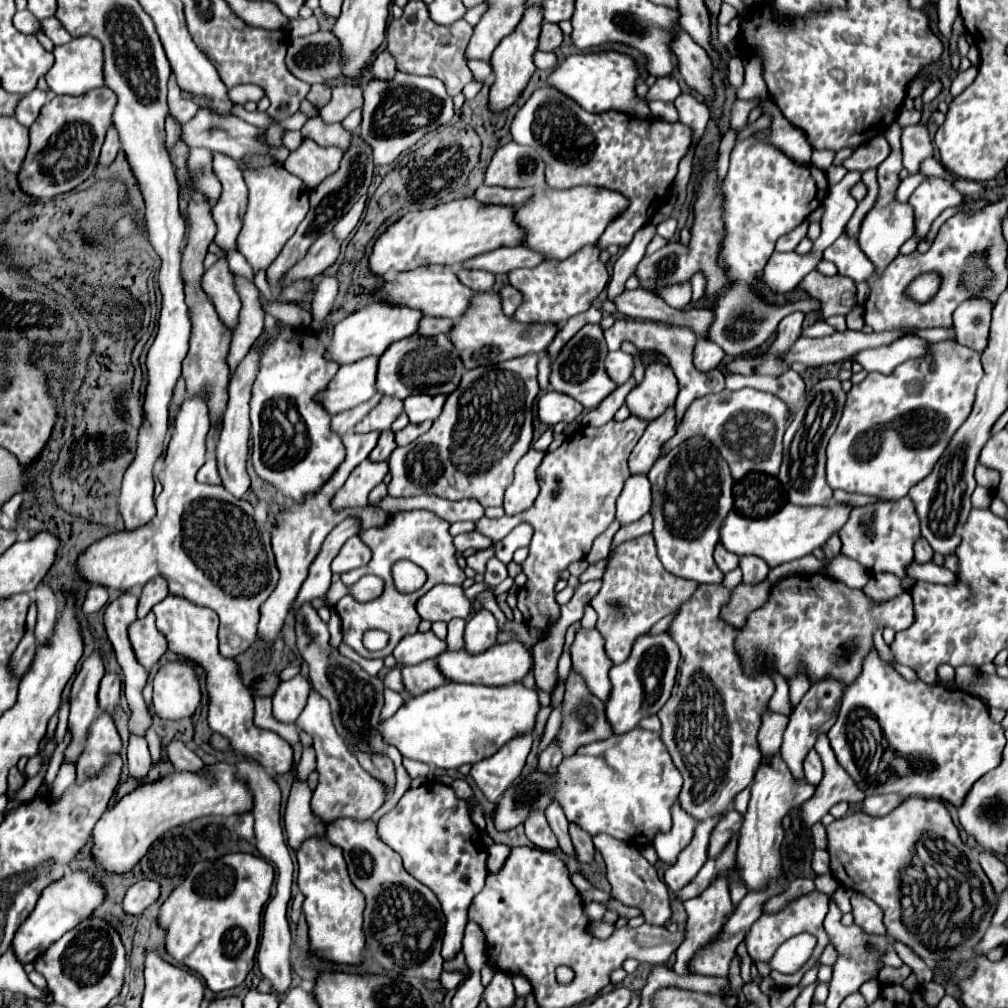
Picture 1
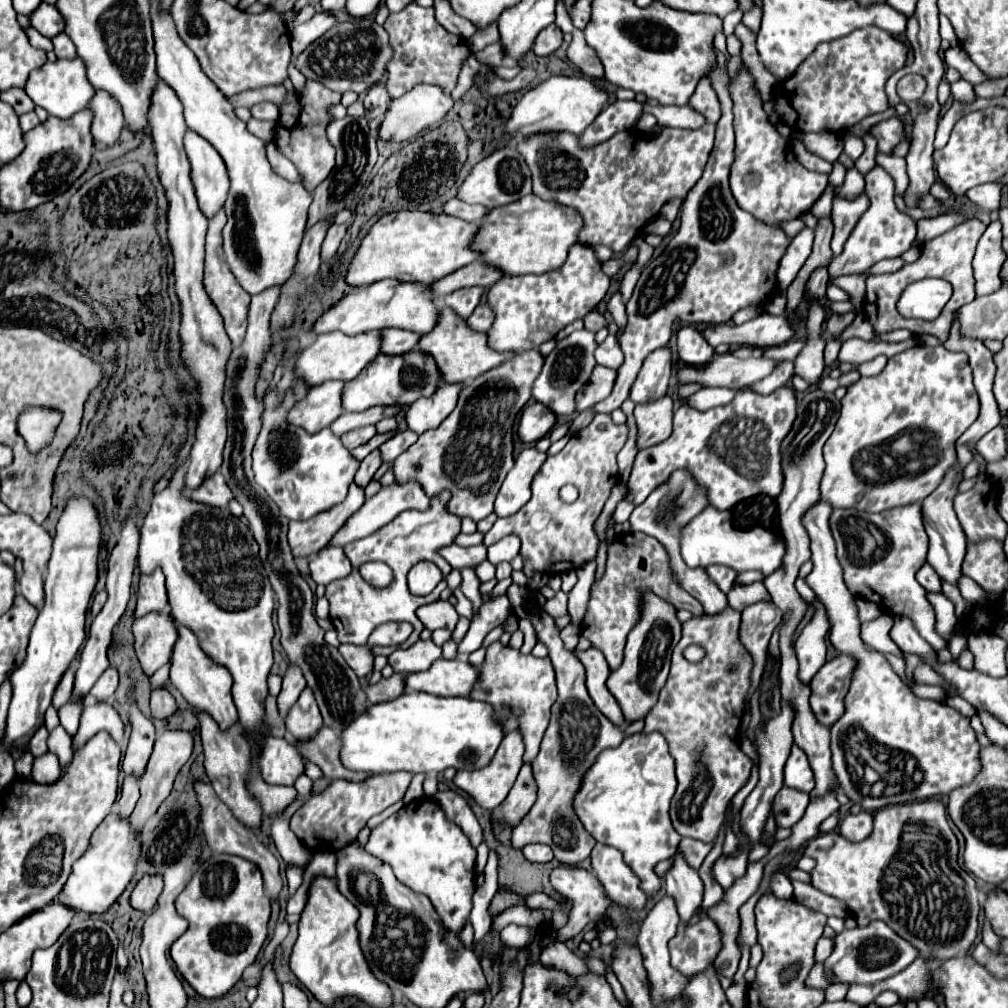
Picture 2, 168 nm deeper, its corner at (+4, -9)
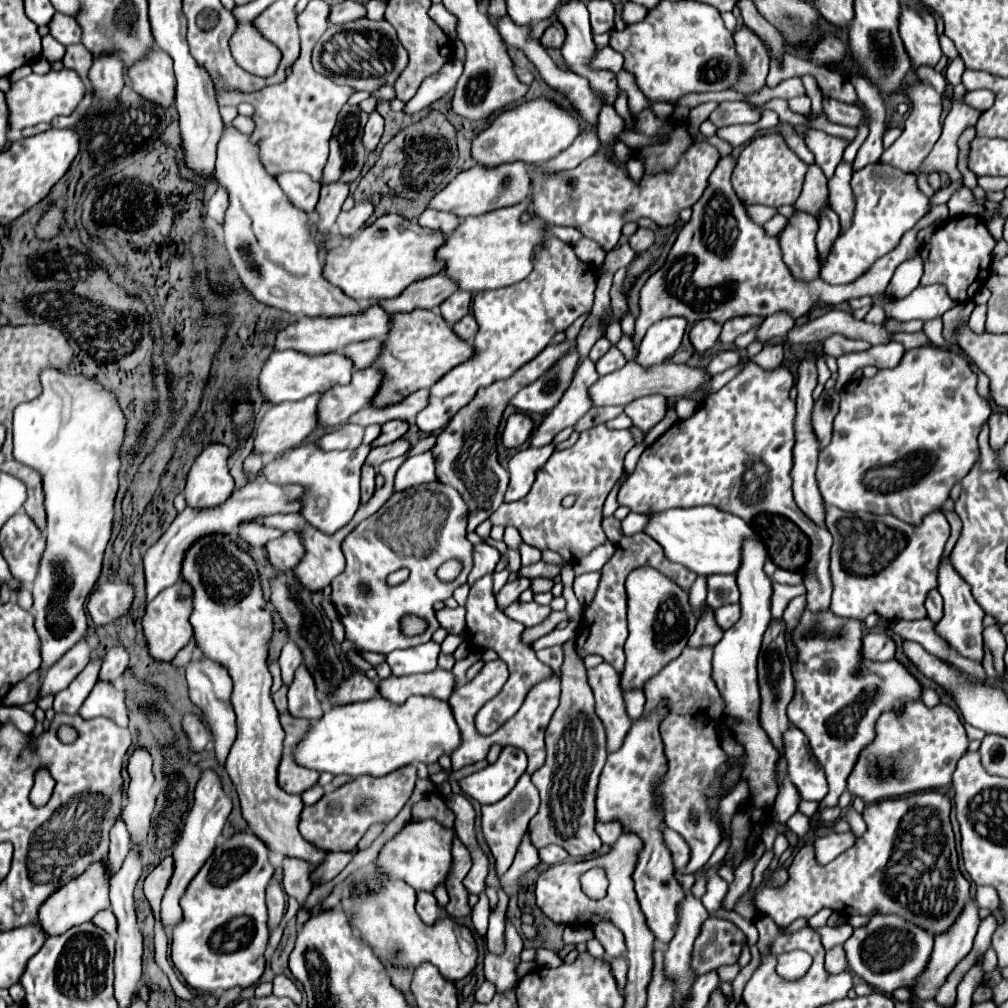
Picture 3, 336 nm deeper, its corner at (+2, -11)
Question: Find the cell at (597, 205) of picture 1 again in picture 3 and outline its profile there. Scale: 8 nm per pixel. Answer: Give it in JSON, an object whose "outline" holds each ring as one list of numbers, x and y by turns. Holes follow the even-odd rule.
{"outline":[[520,202,512,208,498,208,484,216,470,216,446,238,438,250,438,258,446,260,446,274,458,280,460,290,476,294,480,290,496,290,524,280,532,268,532,254,542,248,548,236,548,224,534,216,528,202],[522,216,530,216,522,222]]}

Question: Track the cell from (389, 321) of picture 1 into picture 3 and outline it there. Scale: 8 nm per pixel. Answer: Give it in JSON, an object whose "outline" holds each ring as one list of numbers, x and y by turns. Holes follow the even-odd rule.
{"outline":[[274,352,268,362,262,368,260,374,260,390,264,396,264,402,280,404,286,400,302,400,314,392,326,392,328,388,334,388,338,384,348,384,352,380,354,364,348,356,342,356,342,352,328,352,320,356,308,356,302,352]]}

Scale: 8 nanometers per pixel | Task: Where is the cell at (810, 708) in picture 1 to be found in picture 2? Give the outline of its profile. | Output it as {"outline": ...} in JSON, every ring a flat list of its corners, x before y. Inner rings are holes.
{"outline":[[840,654,826,662,812,678,814,694,810,696,810,706,824,726,834,724,844,714,844,696,852,684,856,666,858,660,854,656]]}

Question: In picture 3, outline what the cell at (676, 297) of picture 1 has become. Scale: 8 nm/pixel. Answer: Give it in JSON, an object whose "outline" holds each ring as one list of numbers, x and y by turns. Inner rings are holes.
{"outline":[[702,320,702,322,694,324,692,330,690,330,690,342,692,342,694,350,698,354,710,350,714,346,714,342,718,340,720,330,722,330,722,326,712,322,712,320]]}

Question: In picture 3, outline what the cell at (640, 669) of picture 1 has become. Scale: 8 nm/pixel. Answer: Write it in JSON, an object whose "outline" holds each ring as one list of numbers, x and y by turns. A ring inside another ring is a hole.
{"outline":[[636,568,630,572,626,580,628,592,628,640,626,640,626,668,620,678,622,692,628,688,644,690,644,684,656,676,664,668,680,656,680,652,688,644,688,636,694,632,696,618,688,604,688,594,678,588,672,580,664,574,656,572,654,568]]}

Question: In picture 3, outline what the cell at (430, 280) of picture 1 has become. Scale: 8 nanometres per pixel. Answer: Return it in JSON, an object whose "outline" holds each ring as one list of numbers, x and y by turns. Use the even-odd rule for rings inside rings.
{"outline":[[378,302,370,304,366,310,348,316,316,316,316,318,302,318,296,324,290,324,286,330,278,332,276,336,276,350,298,350,308,354,320,352,342,352,352,342,370,340,370,338,384,338,388,336,392,326,392,314,388,314]]}

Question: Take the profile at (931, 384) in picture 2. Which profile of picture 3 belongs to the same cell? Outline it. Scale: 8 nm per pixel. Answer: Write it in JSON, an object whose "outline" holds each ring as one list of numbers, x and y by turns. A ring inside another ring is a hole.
{"outline":[[912,348,912,350,906,350,906,354,902,356,900,364,896,368,886,368,886,370,880,370,874,378,858,378,858,380,850,380,842,390,840,390,840,412,834,420,834,432,832,432,832,440,826,448,820,450,820,456,818,456,818,470,816,470,816,480,818,480,818,486,820,486,820,494,824,498,824,502,828,506,836,506,840,510,852,510,852,512,872,512,872,514,892,514,892,516,898,516,910,524,920,524,920,520,938,510,948,494,950,494,950,488,962,480,968,470,972,468,972,464,976,462,978,458,978,434,982,430,982,424,984,420,990,416,990,404,986,400,982,400,976,392,976,376,974,372,970,370,968,362,962,360,958,354,954,352,944,352,944,350,936,350,936,348],[868,470,876,470,876,474,866,474]]}

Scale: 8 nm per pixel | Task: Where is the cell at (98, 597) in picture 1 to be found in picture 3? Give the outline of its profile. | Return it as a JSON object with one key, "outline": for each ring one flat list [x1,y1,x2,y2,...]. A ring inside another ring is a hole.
{"outline":[[100,584,88,598,88,614,96,626,104,626,128,612,134,590,128,584]]}

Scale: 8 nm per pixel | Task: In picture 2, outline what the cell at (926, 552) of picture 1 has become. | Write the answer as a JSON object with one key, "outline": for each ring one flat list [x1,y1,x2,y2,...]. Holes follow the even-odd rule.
{"outline":[[928,564,928,566,924,566,922,570,918,570,916,580,924,586,924,590,926,590,926,592,940,592,940,590,942,590,942,582,940,582,938,574,934,574,934,570,932,570,932,566,930,566,930,564]]}

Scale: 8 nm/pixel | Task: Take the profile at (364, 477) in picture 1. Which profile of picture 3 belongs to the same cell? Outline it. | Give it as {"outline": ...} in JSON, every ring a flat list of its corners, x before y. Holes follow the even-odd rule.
{"outline":[[284,532,280,538,266,544,268,560,276,570,292,570,304,556,304,544,300,532]]}

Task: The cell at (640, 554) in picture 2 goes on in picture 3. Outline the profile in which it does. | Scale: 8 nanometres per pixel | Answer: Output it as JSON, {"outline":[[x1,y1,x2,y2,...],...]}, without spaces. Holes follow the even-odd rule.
{"outline":[[640,532,634,536,624,536,618,544,616,544,616,552,614,556,604,564,602,568,602,578,596,590,594,600,584,608,582,612,582,620,578,626,578,636,576,636,576,650,580,652,580,656,586,654,600,654,610,666,614,666,618,672,624,670,624,642,628,636,626,630,626,576,640,566,652,566,658,572,662,572,664,576,668,576,672,582,680,584,680,588,684,588,686,592,692,588,696,574,676,562,670,562,664,556,664,550,660,548,660,544,656,544,656,540,652,540,648,534]]}

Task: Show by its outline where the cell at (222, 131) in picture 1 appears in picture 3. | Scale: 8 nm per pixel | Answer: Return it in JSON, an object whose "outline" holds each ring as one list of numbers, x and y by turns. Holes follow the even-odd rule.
{"outline":[[282,172,280,176,276,176,276,180,298,208,306,212,314,210,320,196,320,182,312,180,304,172]]}

